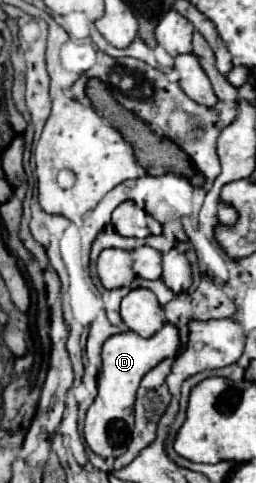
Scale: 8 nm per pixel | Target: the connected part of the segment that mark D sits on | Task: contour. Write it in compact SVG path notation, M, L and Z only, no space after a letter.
M165 323L153 337L143 339L135 331L125 331L109 337L103 345L103 367L97 377L99 395L87 411L85 419L85 441L87 445L101 455L103 459L115 459L127 451L133 433L133 401L137 387L145 373L149 373L157 363L167 357L175 357L179 349L179 329L171 323Z

